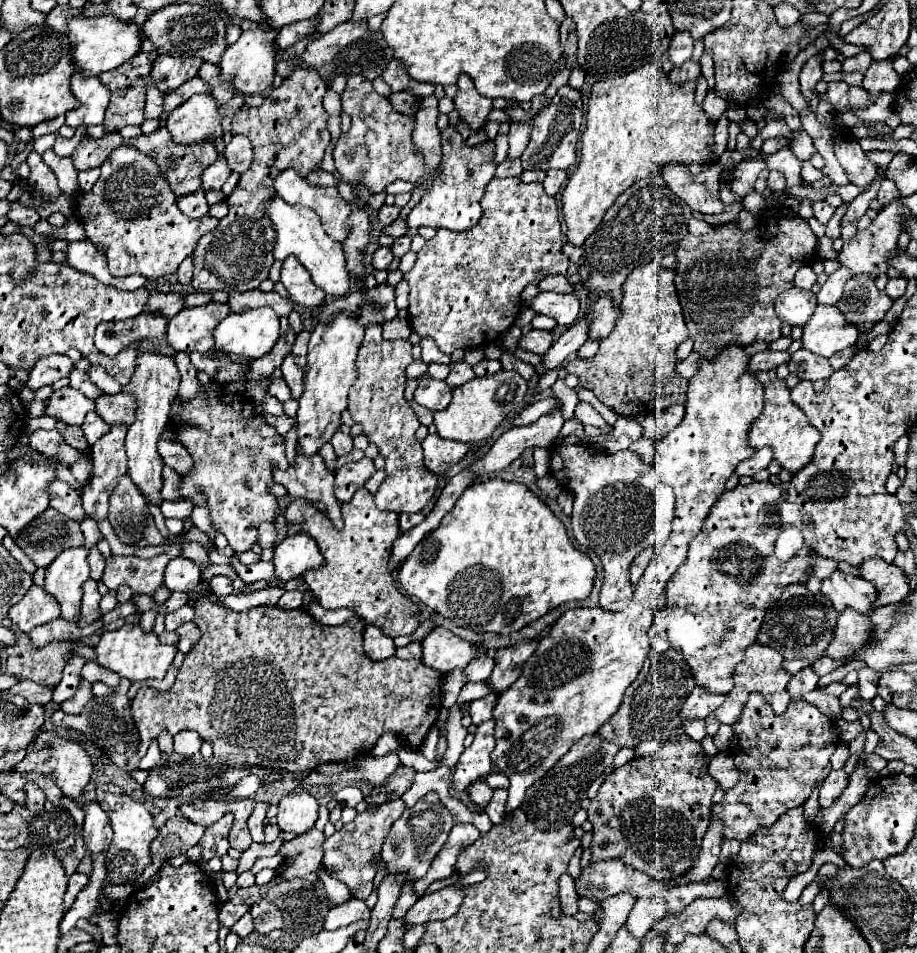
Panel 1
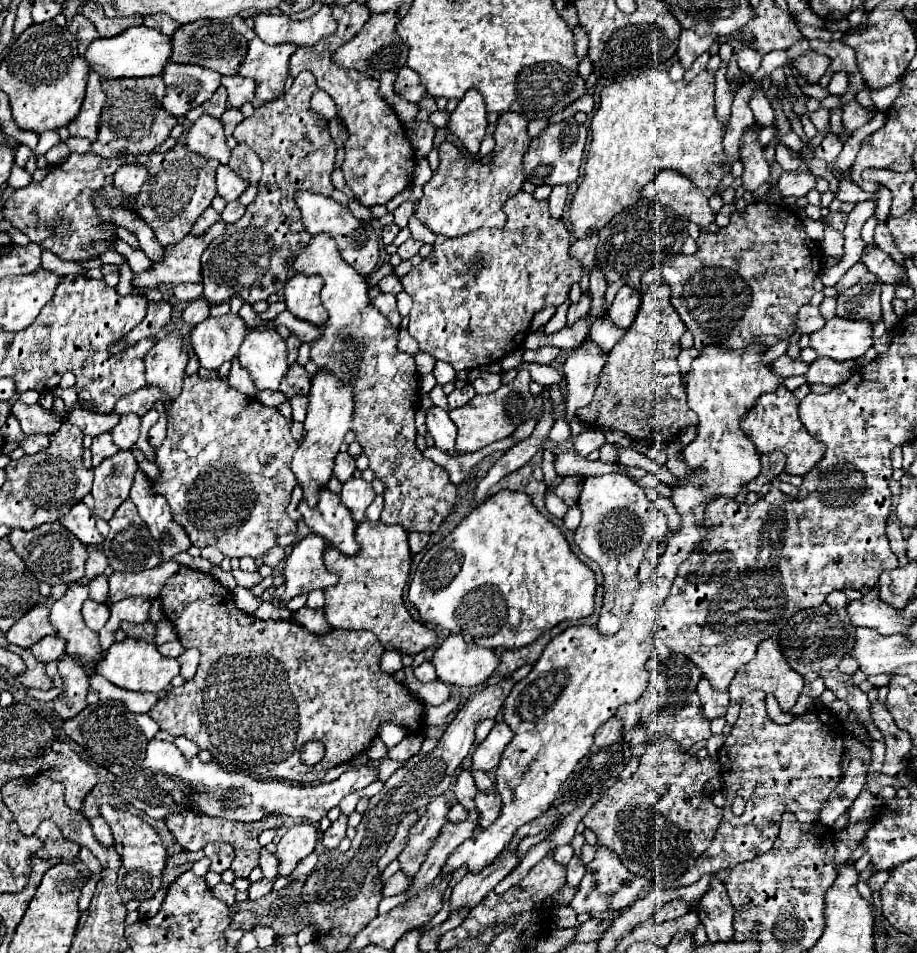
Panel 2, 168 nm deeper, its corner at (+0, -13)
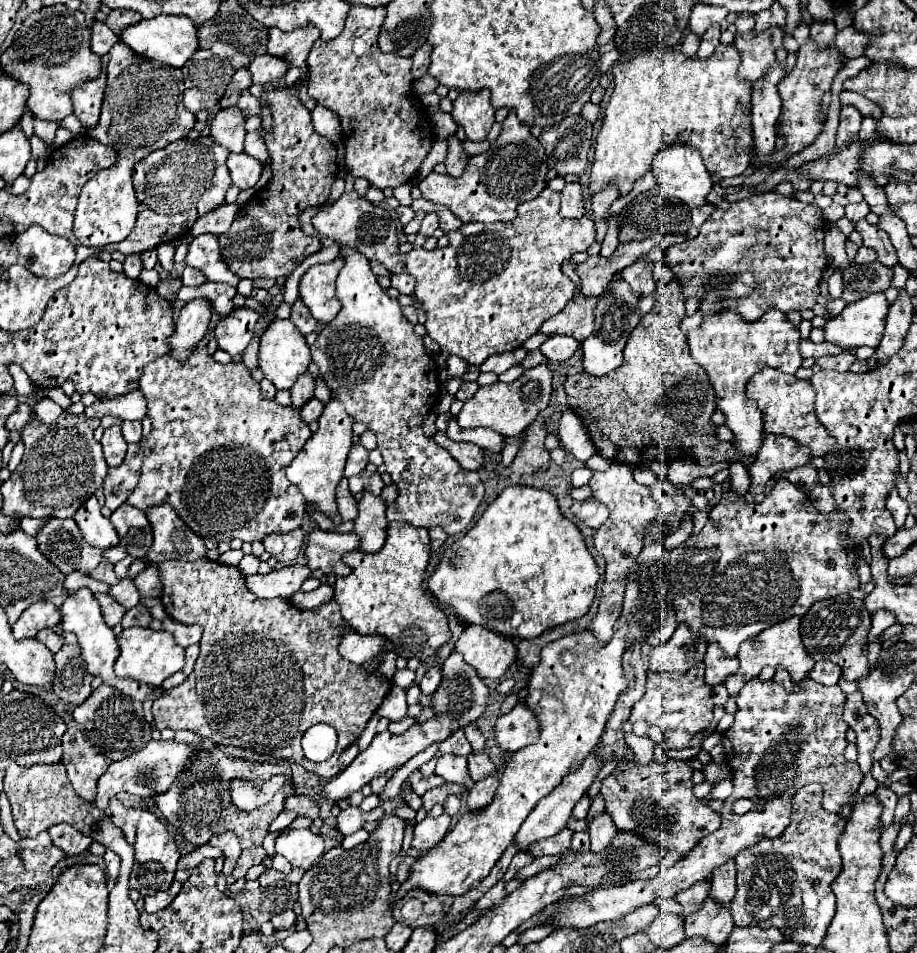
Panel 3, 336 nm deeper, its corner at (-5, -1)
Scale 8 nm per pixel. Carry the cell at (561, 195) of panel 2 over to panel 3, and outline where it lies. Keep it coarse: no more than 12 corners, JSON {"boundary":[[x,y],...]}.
{"boundary":[[568,182],[560,192],[560,212],[566,218],[584,214],[582,186]]}

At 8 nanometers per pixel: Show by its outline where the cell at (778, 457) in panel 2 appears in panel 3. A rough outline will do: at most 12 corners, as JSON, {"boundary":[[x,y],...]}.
{"boundary":[[768,434],[750,464],[750,490],[760,494],[776,472],[808,464],[810,448]]}

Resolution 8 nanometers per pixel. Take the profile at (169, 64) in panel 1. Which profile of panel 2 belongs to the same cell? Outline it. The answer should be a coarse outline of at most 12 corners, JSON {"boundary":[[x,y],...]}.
{"boundary":[[197,64],[165,66],[165,110],[187,116],[221,86]]}

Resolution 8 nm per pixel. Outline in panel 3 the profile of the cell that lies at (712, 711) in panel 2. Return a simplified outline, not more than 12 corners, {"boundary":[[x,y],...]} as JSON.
{"boundary":[[708,644],[706,684],[714,688],[738,670],[718,644]]}

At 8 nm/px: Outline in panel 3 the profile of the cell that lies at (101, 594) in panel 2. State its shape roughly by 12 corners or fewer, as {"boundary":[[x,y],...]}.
{"boundary":[[122,578],[108,592],[124,608],[134,608],[140,594],[132,580]]}

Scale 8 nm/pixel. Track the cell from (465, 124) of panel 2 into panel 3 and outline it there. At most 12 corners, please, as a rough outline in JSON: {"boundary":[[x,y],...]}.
{"boundary":[[490,90],[462,92],[452,118],[472,142],[494,124]]}

